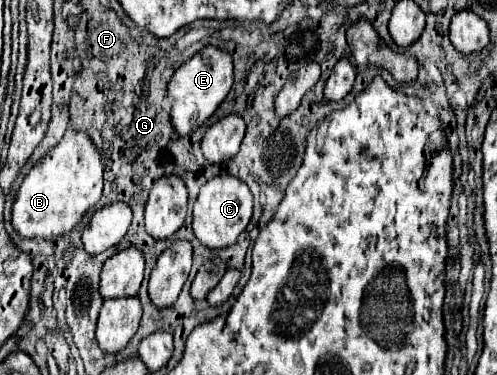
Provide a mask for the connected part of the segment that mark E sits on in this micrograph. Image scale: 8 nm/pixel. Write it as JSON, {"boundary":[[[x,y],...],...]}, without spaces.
{"boundary":[[[216,46],[202,48],[186,64],[182,64],[174,72],[168,84],[168,98],[172,102],[170,116],[178,134],[188,136],[202,122],[206,122],[220,106],[220,102],[226,98],[226,94],[230,92],[230,86],[232,86],[232,56]]]}

